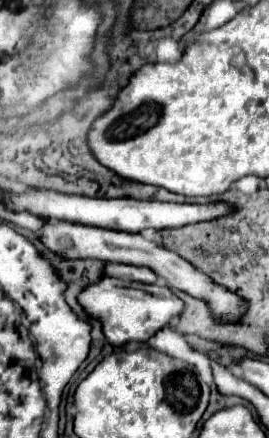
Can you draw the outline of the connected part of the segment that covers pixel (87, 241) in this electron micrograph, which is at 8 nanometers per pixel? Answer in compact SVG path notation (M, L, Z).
M49 220L43 222L39 230L39 240L47 250L53 254L59 254L61 258L95 258L103 262L123 262L123 264L133 264L133 266L147 266L151 268L157 276L165 278L171 288L183 290L187 294L193 294L195 298L205 298L211 304L213 314L223 320L223 322L235 322L243 316L245 312L245 302L239 300L233 292L217 286L201 270L191 266L187 260L177 256L175 252L143 238L141 234L131 234L131 232L121 232L121 230L109 230L109 228L99 228L99 226L85 226L85 224L75 224L67 220Z

